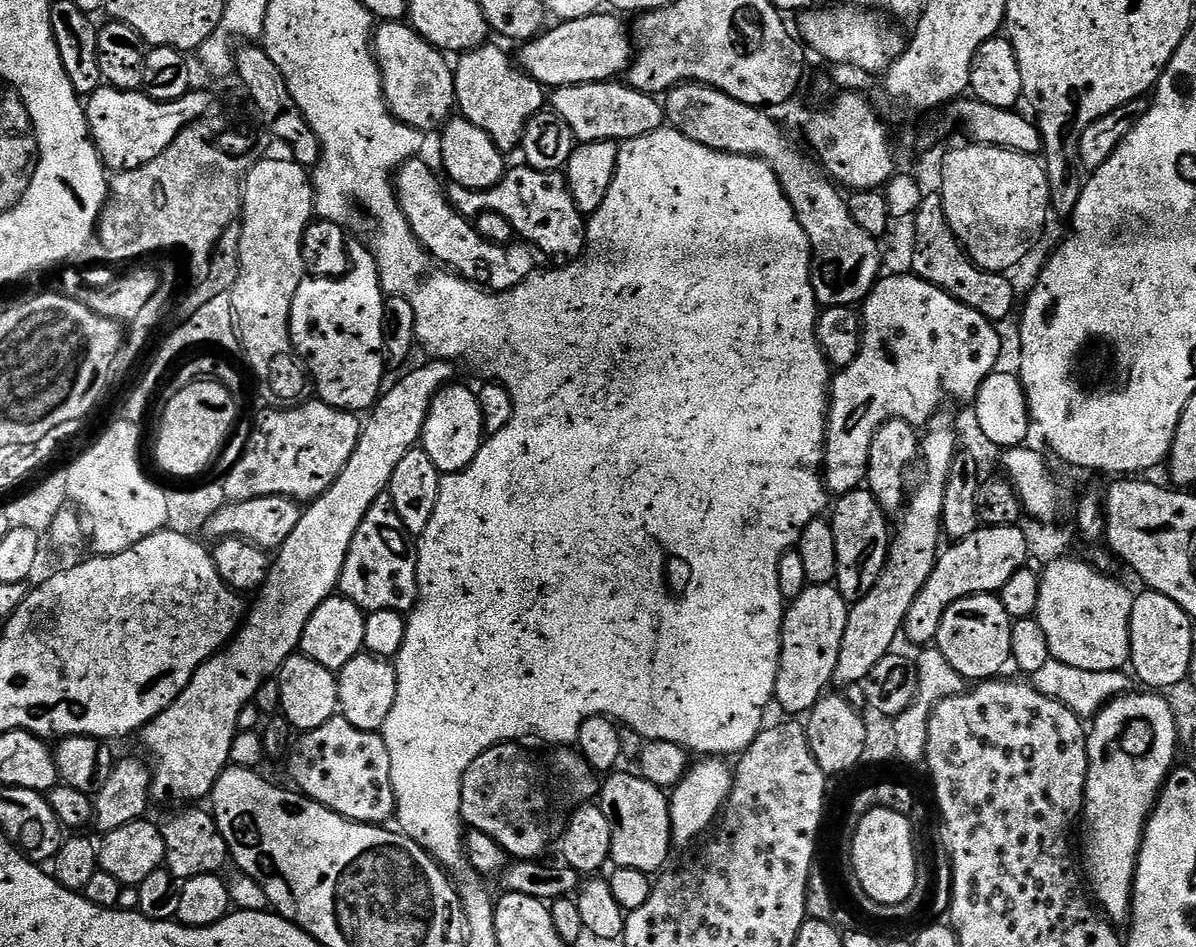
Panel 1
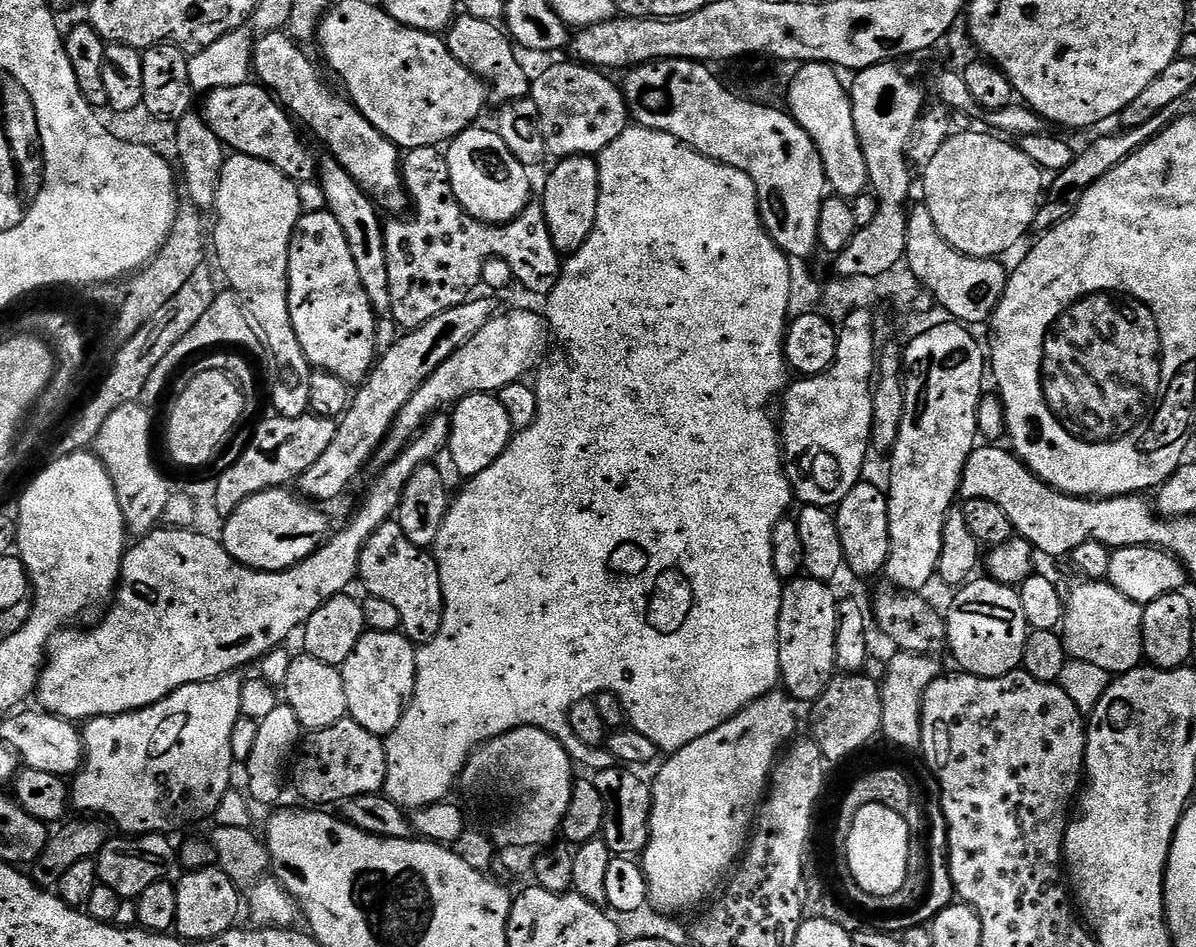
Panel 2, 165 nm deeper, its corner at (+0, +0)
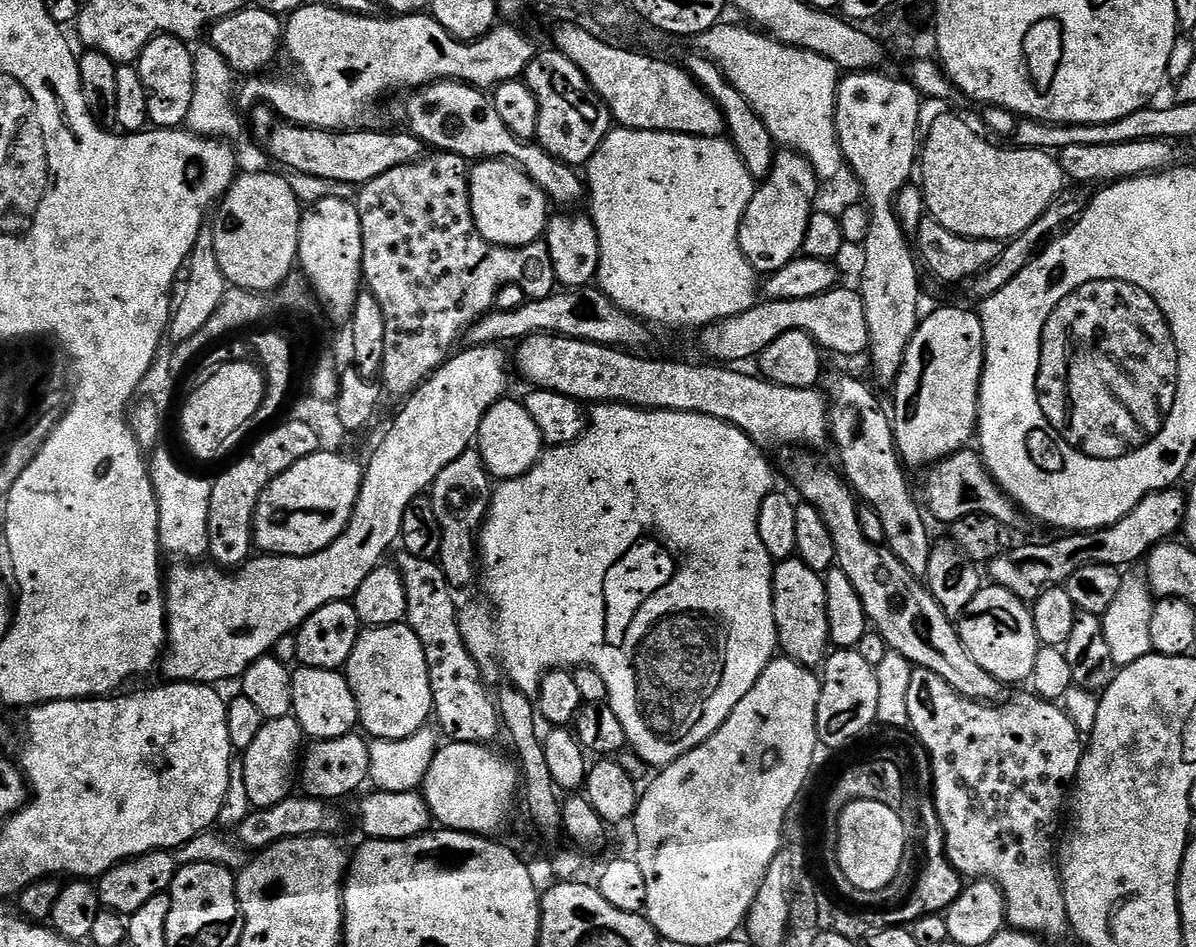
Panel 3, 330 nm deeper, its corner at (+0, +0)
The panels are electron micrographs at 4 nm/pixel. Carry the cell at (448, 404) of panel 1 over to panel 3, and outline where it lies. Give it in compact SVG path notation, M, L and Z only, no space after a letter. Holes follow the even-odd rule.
M502 399L486 410L474 445L485 470L496 482L513 480L527 474L540 461L546 448L542 434L538 434L538 426L534 426L530 414L526 414L523 403L519 399L512 399Z

